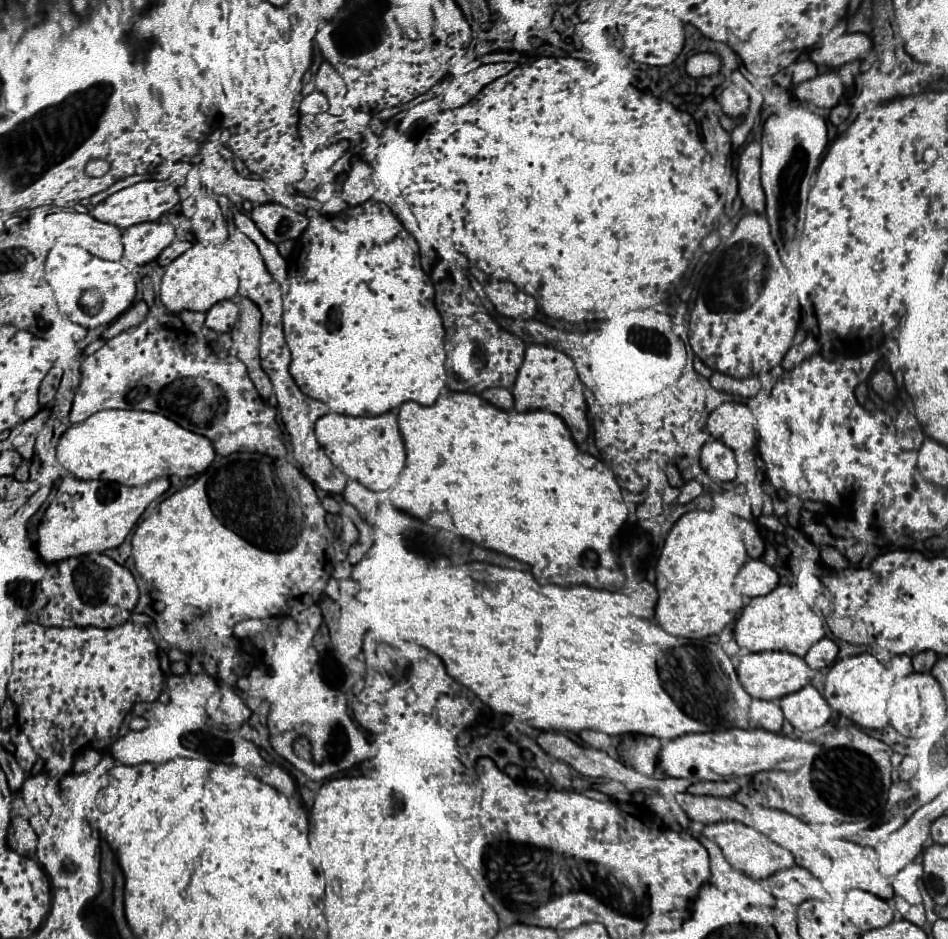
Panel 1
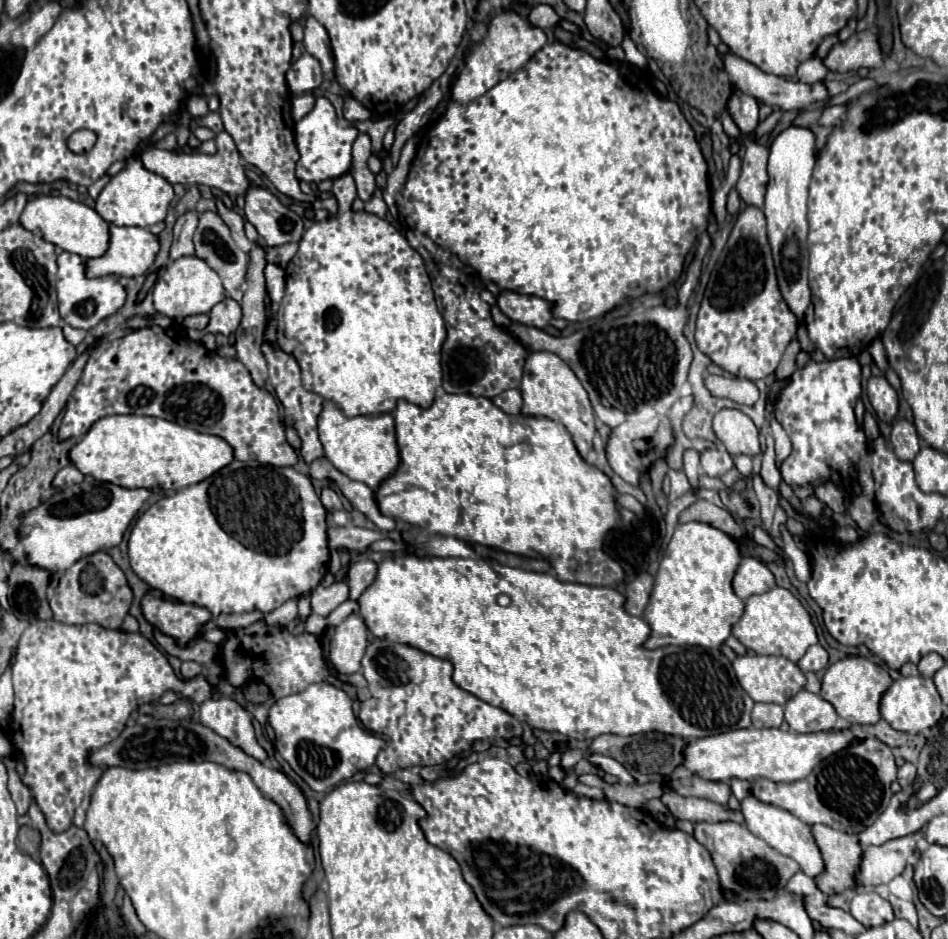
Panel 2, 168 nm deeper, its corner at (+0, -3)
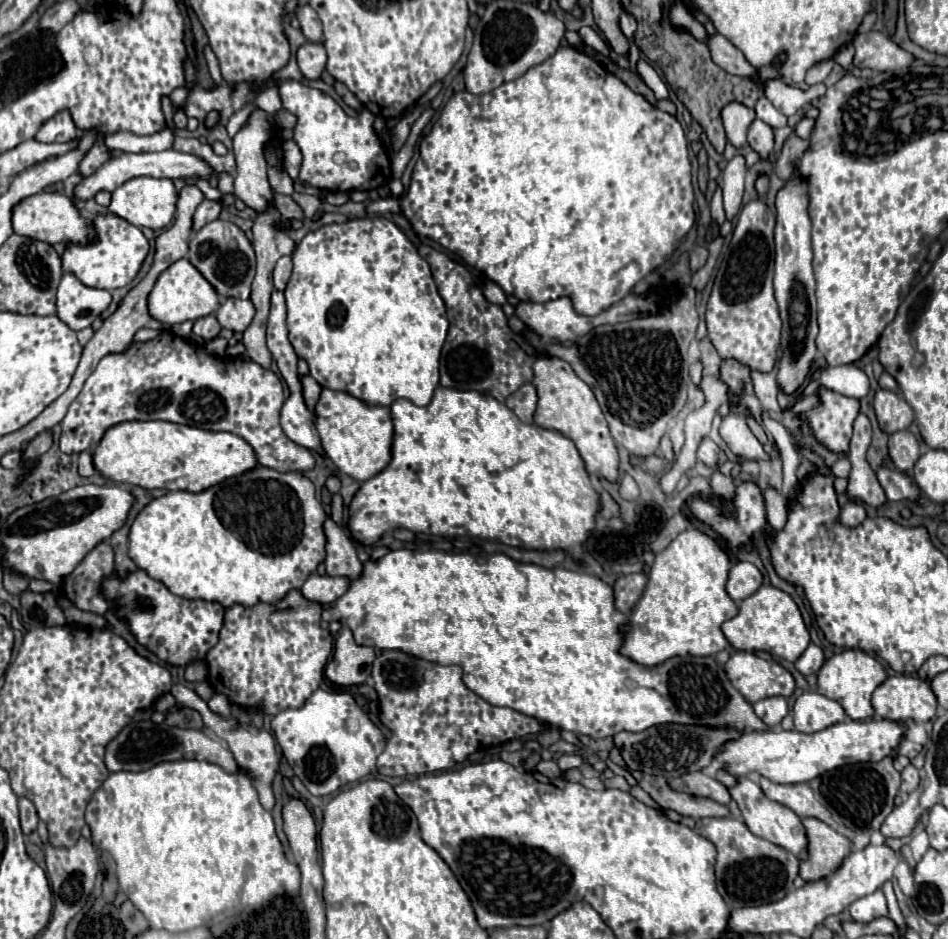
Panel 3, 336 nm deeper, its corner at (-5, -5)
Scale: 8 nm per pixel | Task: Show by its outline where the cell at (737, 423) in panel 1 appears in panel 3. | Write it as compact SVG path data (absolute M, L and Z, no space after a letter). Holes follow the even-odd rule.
M737 414L725 416L723 422L721 422L721 428L719 428L719 434L727 442L727 446L731 448L731 452L735 456L741 456L741 458L747 458L747 460L765 458L761 442L749 430L743 416L737 416Z

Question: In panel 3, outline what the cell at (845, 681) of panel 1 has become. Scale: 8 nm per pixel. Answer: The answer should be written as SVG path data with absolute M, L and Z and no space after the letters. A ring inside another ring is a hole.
M847 650L841 654L835 654L833 658L829 658L823 668L817 674L817 686L819 692L831 700L837 700L843 708L845 714L851 720L869 720L875 716L875 710L871 706L871 694L877 686L881 686L881 682L885 682L887 674L883 670L883 666L879 664L879 660L875 660L873 656L861 652L861 650Z

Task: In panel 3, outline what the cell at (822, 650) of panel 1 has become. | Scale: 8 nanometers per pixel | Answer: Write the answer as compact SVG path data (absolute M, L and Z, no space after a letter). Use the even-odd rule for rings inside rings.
M811 644L811 646L801 654L801 658L795 662L795 668L797 668L803 676L809 676L809 674L815 674L823 664L825 664L823 650L821 650L819 646Z

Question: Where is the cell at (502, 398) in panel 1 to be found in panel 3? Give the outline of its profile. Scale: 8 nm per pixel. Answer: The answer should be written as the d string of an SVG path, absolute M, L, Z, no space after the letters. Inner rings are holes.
M523 384L517 392L513 392L507 402L505 402L515 414L517 418L521 418L521 422L531 424L533 422L533 412L537 408L537 392L533 384Z

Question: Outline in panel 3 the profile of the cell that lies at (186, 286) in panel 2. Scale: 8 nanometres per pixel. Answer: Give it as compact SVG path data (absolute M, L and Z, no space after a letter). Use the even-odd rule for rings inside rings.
M181 258L175 264L171 264L159 278L155 288L149 294L149 314L163 322L163 324L181 324L185 320L197 320L203 316L213 314L221 306L221 298L213 286L203 278L203 274L187 260Z

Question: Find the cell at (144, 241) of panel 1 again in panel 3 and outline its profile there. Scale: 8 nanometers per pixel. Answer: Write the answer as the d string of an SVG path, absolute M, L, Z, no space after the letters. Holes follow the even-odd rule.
M115 214L97 216L95 230L97 230L97 240L93 244L87 244L87 246L69 244L67 246L65 254L61 256L63 270L75 274L85 286L105 288L105 290L115 290L115 288L127 286L137 276L143 260L149 254L147 238L143 236L143 232L137 226L125 222L123 218L119 218Z

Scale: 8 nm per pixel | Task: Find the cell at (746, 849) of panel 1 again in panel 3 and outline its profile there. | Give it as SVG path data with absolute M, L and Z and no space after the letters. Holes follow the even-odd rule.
M701 818L695 824L695 832L711 840L717 848L717 890L731 908L775 902L793 890L793 880L799 874L799 858L781 846L751 834L743 822L733 818ZM739 888L745 892L739 892Z

